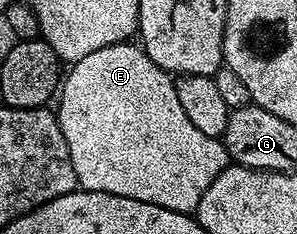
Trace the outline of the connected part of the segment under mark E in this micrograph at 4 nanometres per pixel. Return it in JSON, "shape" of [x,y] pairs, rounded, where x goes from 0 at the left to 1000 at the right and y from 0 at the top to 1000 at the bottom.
{"shape":[[[444,175],[333,205],[333,222],[306,222],[306,239],[279,239],[279,256],[242,269],[202,355],[199,415],[189,436],[192,526],[212,564],[212,598],[226,598],[226,650],[239,650],[239,718],[253,718],[253,752],[269,808],[306,821],[360,821],[387,838],[428,838],[441,855],[481,855],[481,872],[522,872],[535,889],[562,889],[576,906],[650,915],[670,855],[684,855],[684,821],[697,821],[697,803],[710,803],[724,752],[737,752],[737,735],[751,735],[778,701],[754,603],[741,585],[714,590],[687,564],[670,564],[670,547],[657,547],[653,530],[643,530],[640,500],[626,491],[613,449],[603,444],[586,321],[535,291],[535,274],[522,274],[522,256],[508,256],[508,239],[495,239],[495,222]]]}

